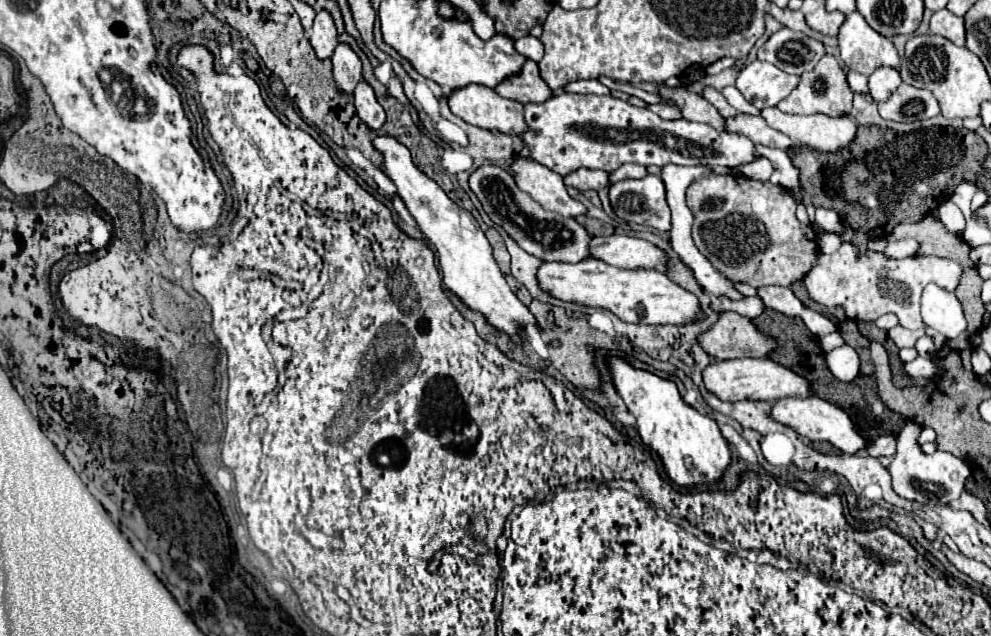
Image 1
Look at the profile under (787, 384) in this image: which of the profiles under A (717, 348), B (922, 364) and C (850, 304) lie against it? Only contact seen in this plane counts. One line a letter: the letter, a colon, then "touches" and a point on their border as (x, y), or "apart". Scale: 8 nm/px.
A: touches (738, 357)
B: apart
C: apart

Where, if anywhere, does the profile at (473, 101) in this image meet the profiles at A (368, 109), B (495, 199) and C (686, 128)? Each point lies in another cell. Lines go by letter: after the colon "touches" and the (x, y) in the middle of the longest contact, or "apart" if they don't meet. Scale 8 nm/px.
A: apart
B: apart
C: touches (523, 120)

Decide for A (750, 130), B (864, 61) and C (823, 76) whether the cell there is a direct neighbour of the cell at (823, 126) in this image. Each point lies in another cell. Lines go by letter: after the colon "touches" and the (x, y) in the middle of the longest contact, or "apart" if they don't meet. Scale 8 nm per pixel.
A: touches (776, 129)
B: apart
C: touches (810, 114)

